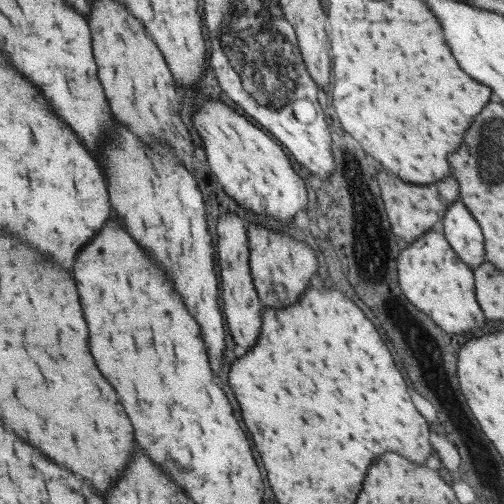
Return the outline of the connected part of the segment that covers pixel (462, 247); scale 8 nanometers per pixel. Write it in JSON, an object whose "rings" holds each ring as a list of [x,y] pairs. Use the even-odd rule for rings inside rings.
{"rings":[[[460,200],[446,210],[438,228],[470,268],[476,268],[484,262],[484,238],[480,226]]]}

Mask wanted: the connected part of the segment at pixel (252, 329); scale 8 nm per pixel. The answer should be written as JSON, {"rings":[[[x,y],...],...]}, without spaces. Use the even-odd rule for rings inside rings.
{"rings":[[[224,214],[218,220],[218,264],[222,278],[222,300],[224,300],[224,316],[226,326],[230,328],[230,336],[234,342],[248,350],[260,336],[262,318],[260,318],[260,299],[254,289],[249,267],[249,244],[244,220],[236,214]]]}

